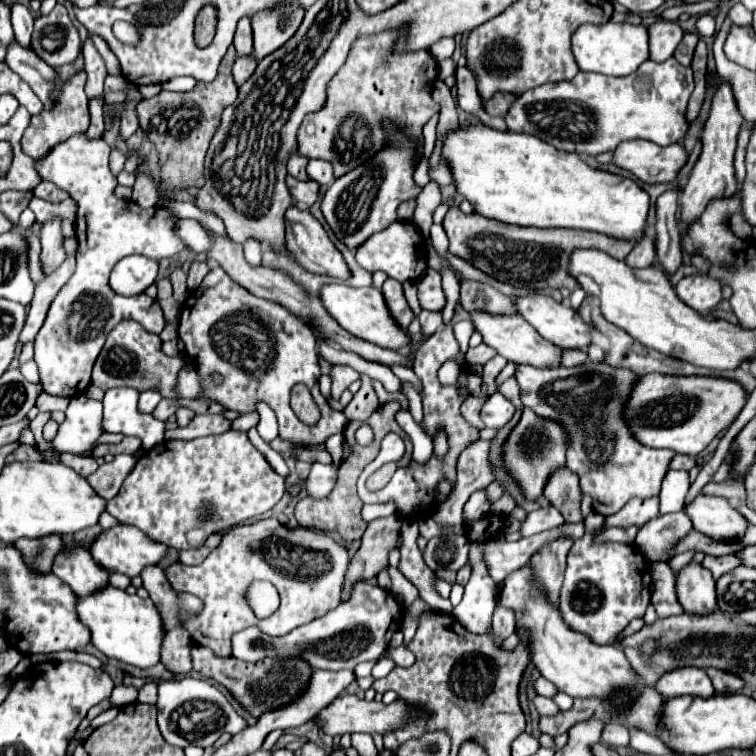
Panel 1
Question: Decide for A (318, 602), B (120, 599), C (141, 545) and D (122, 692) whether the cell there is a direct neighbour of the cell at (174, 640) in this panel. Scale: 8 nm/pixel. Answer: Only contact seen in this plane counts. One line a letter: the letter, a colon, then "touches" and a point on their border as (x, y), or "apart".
A: touches (189, 634)
B: touches (161, 647)
C: apart
D: apart

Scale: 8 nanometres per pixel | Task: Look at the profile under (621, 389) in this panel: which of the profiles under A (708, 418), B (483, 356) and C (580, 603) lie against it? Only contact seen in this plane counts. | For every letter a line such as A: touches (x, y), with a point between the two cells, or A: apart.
A: touches (630, 433)
B: apart
C: touches (599, 513)

